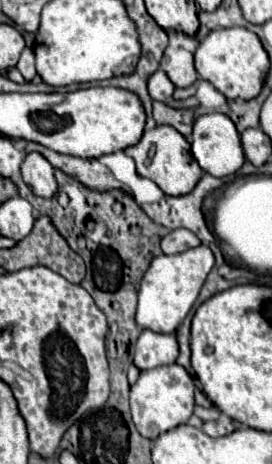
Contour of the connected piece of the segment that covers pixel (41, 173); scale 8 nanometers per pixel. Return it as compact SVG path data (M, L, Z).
M28 153L22 163L22 179L34 195L50 199L56 195L58 185L52 165L40 153Z

